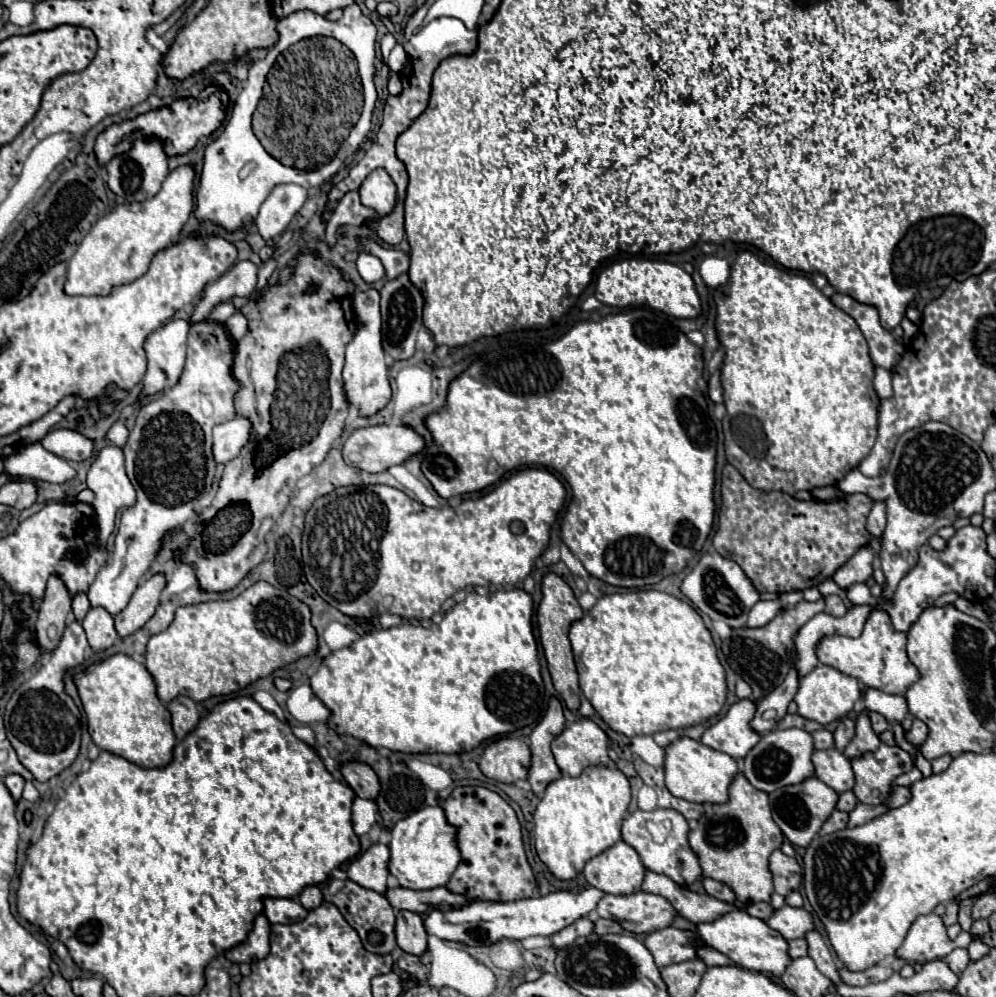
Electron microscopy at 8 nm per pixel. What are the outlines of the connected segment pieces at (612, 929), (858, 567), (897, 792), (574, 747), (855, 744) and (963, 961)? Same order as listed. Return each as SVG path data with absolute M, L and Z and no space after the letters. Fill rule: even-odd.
M597 919L595 921L595 933L597 935L607 935L607 933L623 933L623 927L617 923L617 921L613 921L613 919Z
M861 547L843 567L839 567L839 571L835 571L833 581L841 589L849 589L849 585L855 583L865 583L869 577L873 577L871 563L873 563L871 547Z
M895 787L893 793L891 793L891 797L887 799L887 805L889 805L891 809L895 809L895 807L905 805L909 799L911 799L911 791L909 791L909 787Z
M577 719L567 727L551 745L559 769L571 777L577 777L585 767L605 765L611 767L609 759L609 737L591 719Z
M861 711L859 719L855 723L857 723L857 733L855 733L855 737L851 739L851 743L843 751L849 759L857 759L863 753L873 753L881 745L877 733L871 731L871 723L869 723L867 715L863 715L863 711Z
M955 949L955 951L951 951L951 953L945 957L945 963L947 963L947 967L959 977L959 975L963 973L963 969L967 967L967 963L969 963L969 955L967 955L965 949Z

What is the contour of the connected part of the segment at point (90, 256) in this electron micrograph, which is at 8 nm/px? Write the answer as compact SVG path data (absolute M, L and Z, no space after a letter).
M189 165L177 167L167 175L161 191L153 199L119 205L99 219L71 257L63 291L67 295L109 295L113 287L139 279L147 271L153 255L169 247L187 223L193 211L193 179L195 173Z

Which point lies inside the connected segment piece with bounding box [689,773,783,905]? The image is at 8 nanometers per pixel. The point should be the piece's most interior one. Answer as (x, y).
(733, 841)

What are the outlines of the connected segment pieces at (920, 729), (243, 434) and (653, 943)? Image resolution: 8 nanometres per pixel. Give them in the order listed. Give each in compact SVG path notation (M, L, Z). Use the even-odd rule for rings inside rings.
M913 719L911 729L909 729L909 731L905 731L905 739L907 739L911 745L921 747L921 745L923 745L923 741L927 739L927 733L929 733L929 727L927 727L923 721Z
M235 417L227 423L213 427L213 457L215 463L227 463L239 455L243 445L249 441L251 423L245 417Z
M675 927L653 931L645 939L645 947L655 957L657 967L697 959L697 943L699 935L695 931L675 929Z

